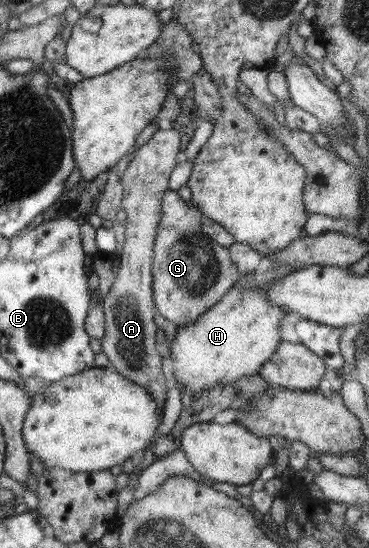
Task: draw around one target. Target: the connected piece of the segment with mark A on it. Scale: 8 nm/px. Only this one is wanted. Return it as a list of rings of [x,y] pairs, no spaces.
[[[158,129],[152,138],[135,152],[129,167],[122,176],[123,195],[121,208],[127,214],[125,243],[119,262],[119,271],[109,293],[104,299],[105,334],[102,350],[110,360],[110,368],[139,386],[147,387],[159,411],[163,412],[167,386],[161,369],[162,356],[157,351],[157,325],[153,321],[157,310],[153,303],[152,262],[153,242],[157,224],[161,220],[163,195],[169,191],[168,180],[178,166],[177,156],[181,152],[181,136],[175,129]]]

